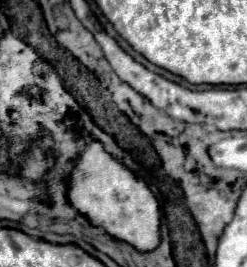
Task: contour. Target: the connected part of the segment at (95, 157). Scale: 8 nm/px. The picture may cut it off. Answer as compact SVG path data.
M92 143L82 161L70 175L68 197L72 207L88 217L92 225L104 227L112 237L122 239L138 251L152 251L160 243L160 205L148 185L128 171L122 163L112 159L100 143Z

